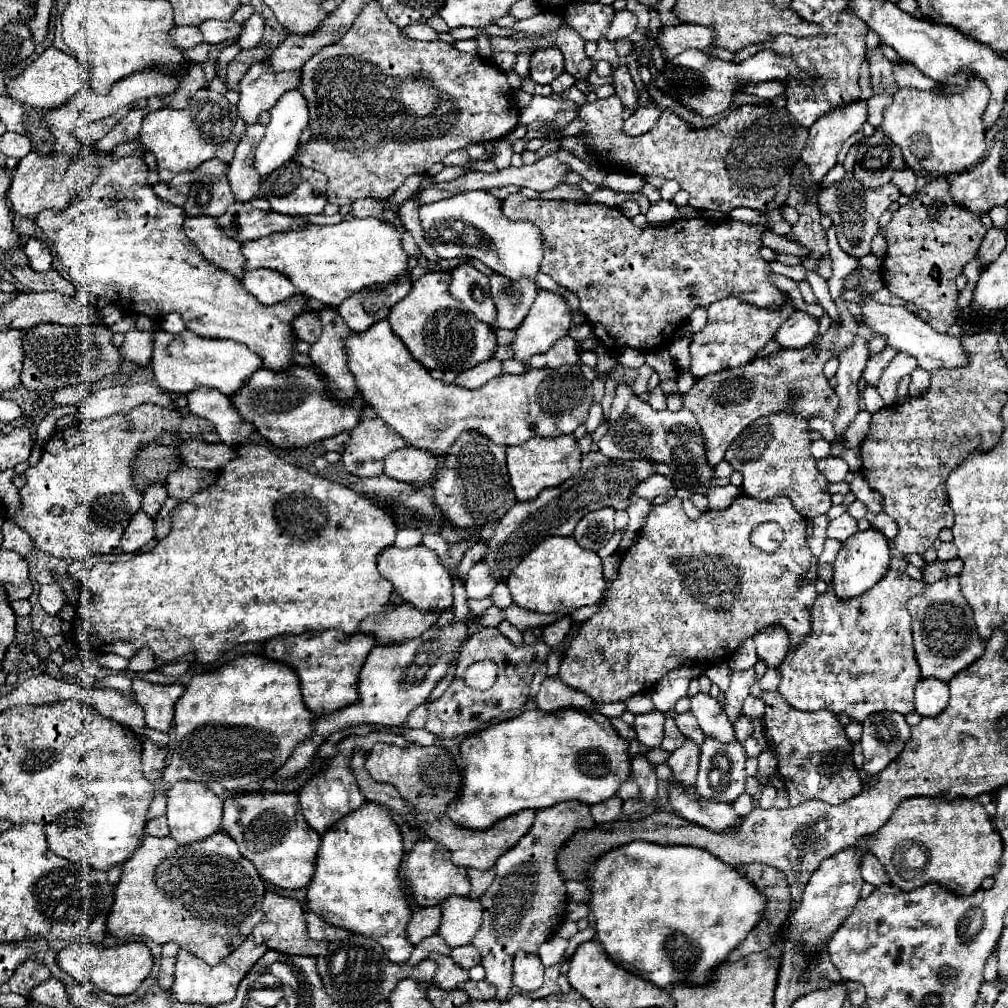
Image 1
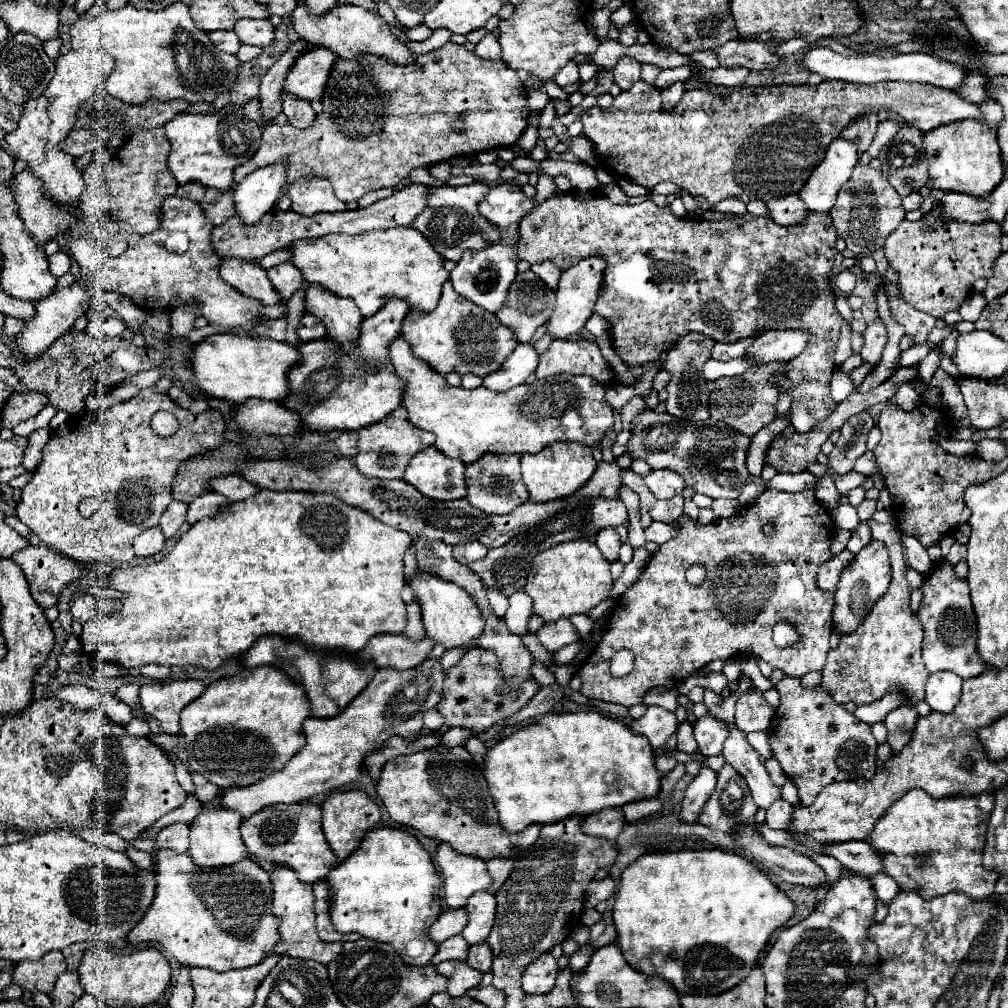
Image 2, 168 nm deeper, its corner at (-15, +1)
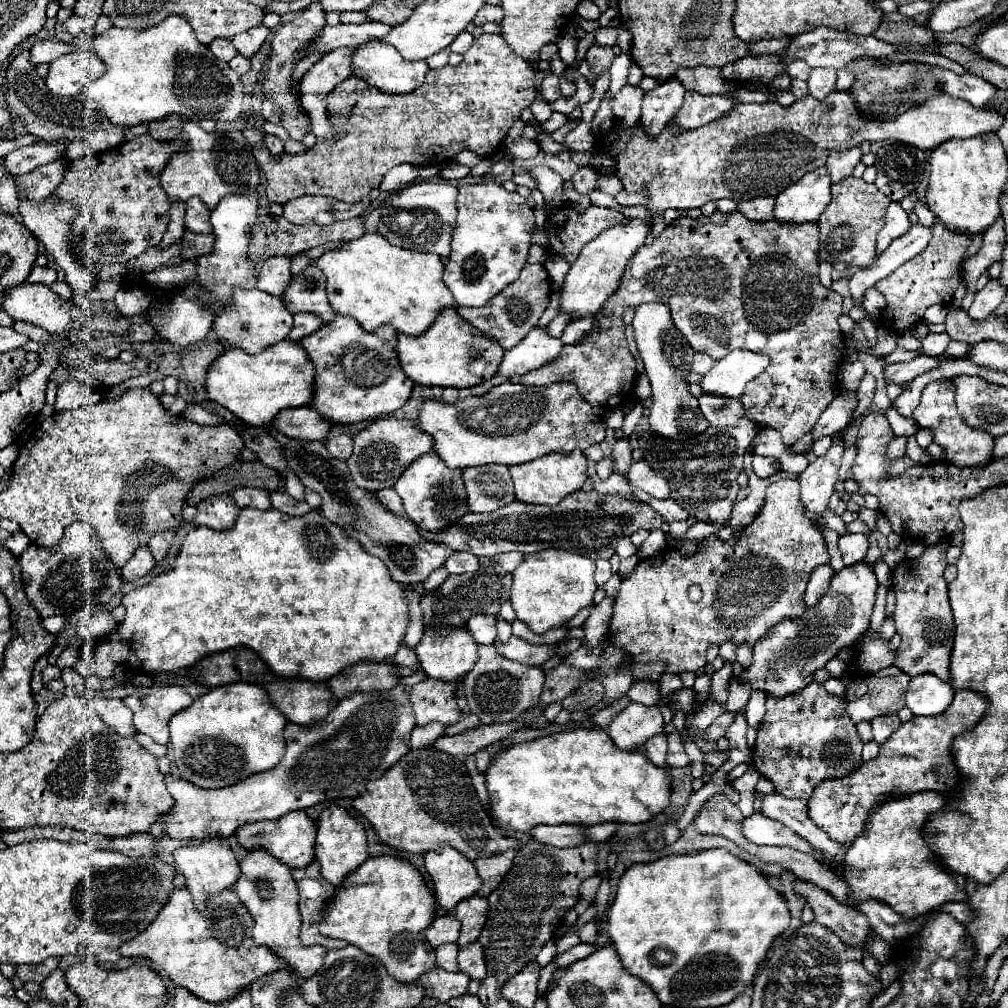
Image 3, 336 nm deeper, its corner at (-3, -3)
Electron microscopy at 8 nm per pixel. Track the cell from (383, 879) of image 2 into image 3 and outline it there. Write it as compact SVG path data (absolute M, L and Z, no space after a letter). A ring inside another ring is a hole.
M382 855L364 861L336 889L326 919L320 921L320 933L360 947L376 957L396 981L412 983L436 967L434 947L424 937L434 917L436 901L420 871L404 859Z

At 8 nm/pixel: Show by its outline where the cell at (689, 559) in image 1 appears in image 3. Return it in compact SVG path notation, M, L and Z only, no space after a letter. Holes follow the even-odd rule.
M792 479L776 481L768 487L764 507L760 509L756 519L748 527L744 527L736 545L726 545L710 535L702 541L704 549L692 557L684 557L670 547L650 559L638 561L636 569L622 579L610 621L610 639L618 649L624 649L628 653L628 661L624 661L620 669L598 671L598 681L606 687L604 697L614 701L630 689L630 685L634 683L630 667L636 663L664 661L668 663L668 673L698 671L704 667L706 649L710 645L722 645L726 641L732 641L736 645L754 645L760 637L764 637L764 633L768 633L768 629L772 629L772 625L780 623L782 619L800 617L806 611L804 591L810 573L818 565L830 563L822 531L804 517L802 509L804 505L800 501L800 483ZM690 585L698 585L702 589L700 603L692 603L688 599Z

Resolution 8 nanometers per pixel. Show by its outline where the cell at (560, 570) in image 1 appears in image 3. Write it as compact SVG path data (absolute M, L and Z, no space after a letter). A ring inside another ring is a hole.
M544 549L526 555L512 577L512 607L516 611L516 617L524 621L534 633L546 633L550 629L566 625L580 609L592 603L592 597L596 593L594 561L564 549Z

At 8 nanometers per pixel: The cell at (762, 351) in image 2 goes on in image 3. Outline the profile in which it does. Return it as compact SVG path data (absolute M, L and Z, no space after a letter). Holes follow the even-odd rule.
M732 349L728 357L714 363L714 367L702 375L700 389L706 395L740 397L748 381L760 375L768 367L768 357L762 353Z

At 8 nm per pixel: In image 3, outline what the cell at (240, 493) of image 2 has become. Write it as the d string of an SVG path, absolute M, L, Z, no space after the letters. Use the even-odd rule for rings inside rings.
M236 489L236 493L232 493L236 505L240 509L244 507L254 507L254 509L270 509L270 493L262 491L262 489Z

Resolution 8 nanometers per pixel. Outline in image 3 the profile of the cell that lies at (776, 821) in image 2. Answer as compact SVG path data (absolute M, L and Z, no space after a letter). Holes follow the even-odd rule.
M754 813L742 821L742 835L756 845L788 845L808 855L816 855L786 825L780 825L778 821L772 821L770 817L760 813Z

